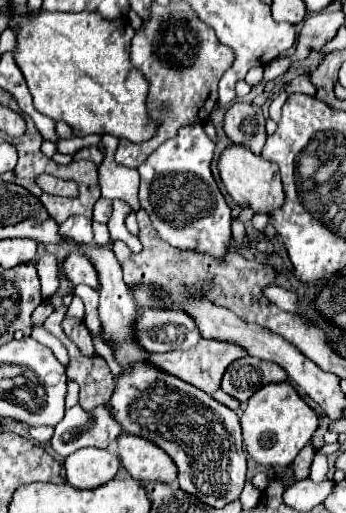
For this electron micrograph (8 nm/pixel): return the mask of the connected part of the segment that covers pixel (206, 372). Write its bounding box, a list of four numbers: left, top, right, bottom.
[146,340,244,394]

